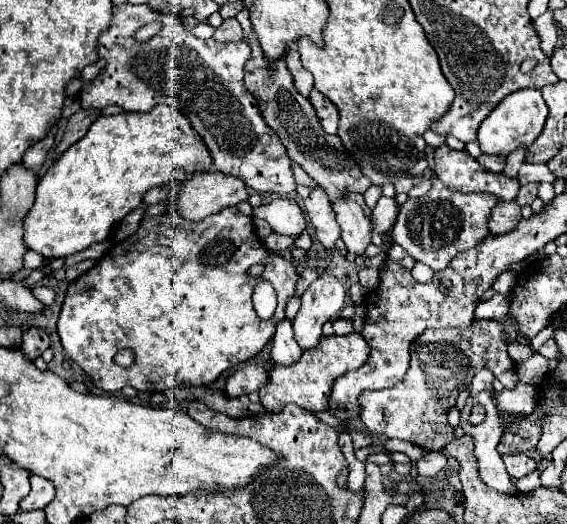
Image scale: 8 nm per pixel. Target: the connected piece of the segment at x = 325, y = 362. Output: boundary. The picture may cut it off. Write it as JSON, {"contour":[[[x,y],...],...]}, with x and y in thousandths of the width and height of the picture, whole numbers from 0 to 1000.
{"contour":[[[614,635],[614,639],[582,639],[568,643],[561,662],[550,670],[536,670],[529,689],[515,700],[480,700],[476,697],[476,731],[473,739],[459,742],[459,769],[469,777],[469,784],[494,788],[501,773],[522,769],[526,777],[561,788],[561,784],[582,784],[582,754],[589,723],[631,704],[653,677],[653,662],[642,655],[635,635]]]}

